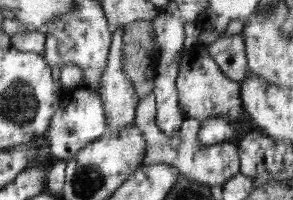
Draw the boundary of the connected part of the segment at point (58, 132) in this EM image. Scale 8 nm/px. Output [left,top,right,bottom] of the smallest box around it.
[45,87,107,161]

